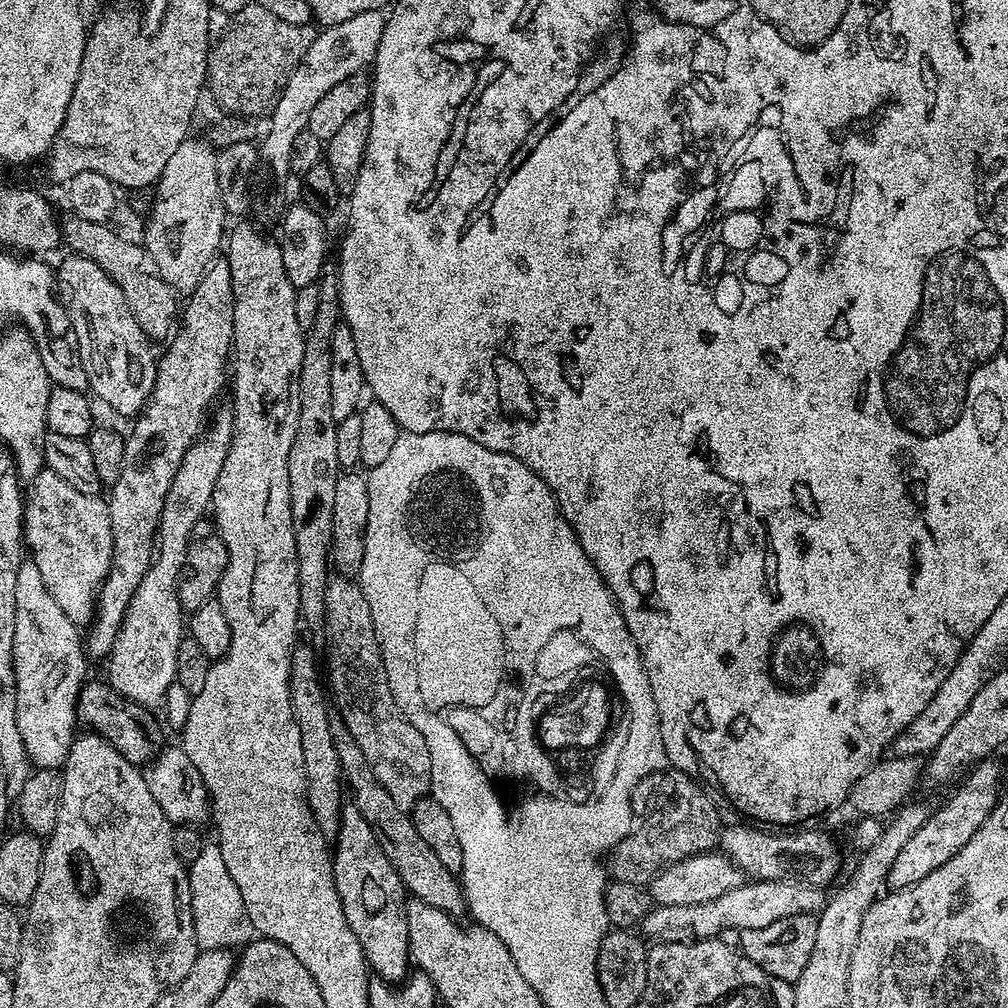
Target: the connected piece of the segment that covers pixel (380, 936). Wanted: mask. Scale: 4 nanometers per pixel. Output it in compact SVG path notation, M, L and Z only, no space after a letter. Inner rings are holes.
M348 802L341 807L340 830L334 840L332 873L346 922L362 946L369 969L388 984L399 985L410 975L408 906L402 878L356 804Z

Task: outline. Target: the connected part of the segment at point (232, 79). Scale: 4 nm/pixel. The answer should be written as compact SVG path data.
M249 2L245 8L238 10L231 17L228 29L220 41L211 45L208 54L208 79L206 81L207 91L212 91L212 96L236 118L260 118L260 115L271 113L276 104L276 97L284 91L284 84L288 81L288 75L306 58L306 50L310 50L313 29L306 24L291 24L282 22L270 14L270 10Z

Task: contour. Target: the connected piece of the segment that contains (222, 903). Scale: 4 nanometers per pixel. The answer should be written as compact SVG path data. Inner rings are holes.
M219 846L204 847L202 854L187 865L187 870L197 949L206 952L219 948L236 950L247 945L254 936L250 914L246 914L246 902L242 902L242 893L238 891L234 878L230 878L230 870L222 859Z

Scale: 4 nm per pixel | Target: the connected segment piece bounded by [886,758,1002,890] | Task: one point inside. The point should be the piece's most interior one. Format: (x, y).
(945, 832)

